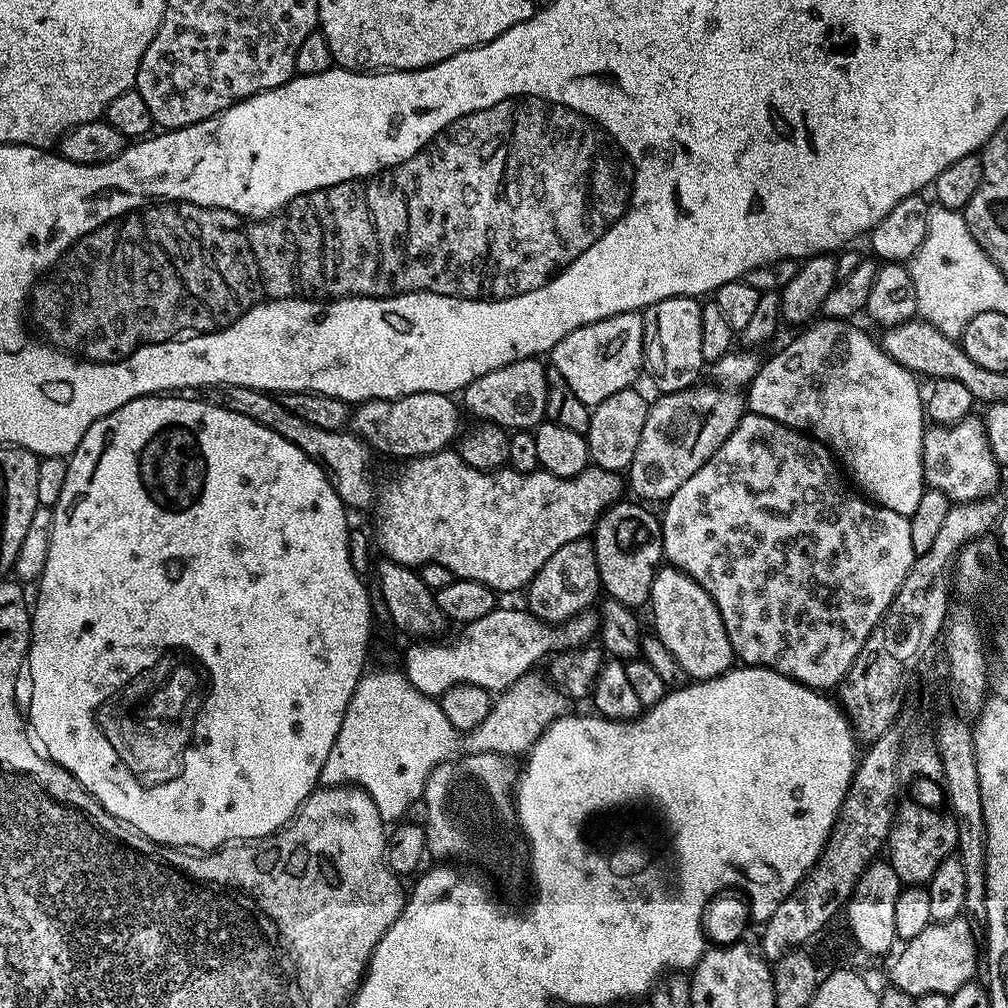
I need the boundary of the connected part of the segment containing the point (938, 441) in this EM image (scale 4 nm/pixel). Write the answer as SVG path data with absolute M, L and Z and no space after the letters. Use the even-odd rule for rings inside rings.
M965 418L950 427L941 427L929 431L924 438L924 482L927 487L942 490L949 501L977 500L979 496L987 496L997 485L1002 472L992 457L992 446L984 435L984 426L979 419Z

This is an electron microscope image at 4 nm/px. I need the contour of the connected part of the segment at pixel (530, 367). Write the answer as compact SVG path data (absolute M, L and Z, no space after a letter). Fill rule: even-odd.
M533 358L531 360L519 360L518 362L510 362L506 366L502 366L498 370L490 370L490 374L482 374L482 378L478 378L474 382L470 382L462 390L462 397L464 396L464 406L462 402L462 408L465 412L468 411L470 415L477 416L477 421L487 422L490 424L496 424L498 427L505 430L532 430L535 429L536 425L541 423L545 419L544 411L546 410L546 394L548 393L548 377L546 375L546 368L540 365L539 359Z

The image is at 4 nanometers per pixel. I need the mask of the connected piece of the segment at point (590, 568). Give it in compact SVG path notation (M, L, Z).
M591 539L566 542L562 550L554 550L554 554L546 558L542 570L536 572L535 578L528 585L527 611L548 626L560 626L585 611L589 607L588 603L597 599L596 590L598 592L601 586L596 551Z

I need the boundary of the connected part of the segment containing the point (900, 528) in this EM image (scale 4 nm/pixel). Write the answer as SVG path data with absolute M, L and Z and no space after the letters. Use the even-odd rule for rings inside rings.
M741 415L736 428L720 443L717 452L693 476L686 478L686 482L682 482L682 486L678 486L676 493L663 505L662 535L667 563L697 580L718 606L718 614L722 614L722 622L737 661L748 666L772 668L807 688L832 690L850 670L854 658L858 658L866 638L883 618L894 594L902 586L902 578L906 578L918 554L910 542L909 517L881 508L855 491L848 492L847 486L816 457L812 447L813 441L794 428L775 424L765 416Z

